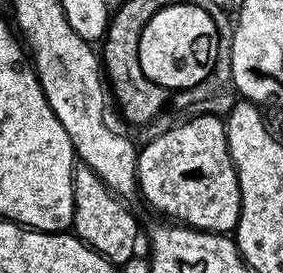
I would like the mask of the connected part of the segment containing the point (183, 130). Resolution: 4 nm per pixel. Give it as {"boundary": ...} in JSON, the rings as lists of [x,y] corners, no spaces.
{"boundary":[[[201,113],[196,115],[193,119],[188,119],[185,123],[180,123],[177,127],[172,127],[169,131],[161,133],[157,139],[149,141],[145,147],[139,148],[136,157],[136,181],[138,184],[139,198],[144,198],[150,206],[156,211],[161,211],[161,216],[167,217],[169,220],[175,221],[177,224],[194,227],[197,231],[214,231],[217,233],[232,233],[235,232],[238,225],[238,217],[240,216],[240,186],[238,185],[238,173],[232,164],[230,157],[230,149],[228,148],[228,138],[226,137],[226,129],[224,128],[225,120],[221,116],[213,113]]]}

